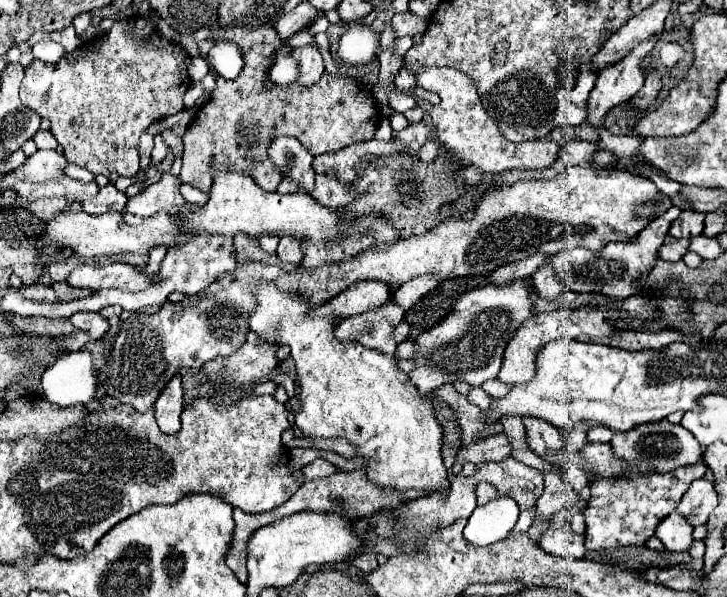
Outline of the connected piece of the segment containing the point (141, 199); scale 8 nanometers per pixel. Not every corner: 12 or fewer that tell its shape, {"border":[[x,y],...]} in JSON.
{"border":[[165,172],[129,198],[125,212],[181,220],[189,208],[183,182]]}

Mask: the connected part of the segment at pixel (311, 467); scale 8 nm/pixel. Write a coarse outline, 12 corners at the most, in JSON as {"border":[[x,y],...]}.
{"border":[[317,458],[303,468],[305,480],[335,474],[337,468],[325,458]]}

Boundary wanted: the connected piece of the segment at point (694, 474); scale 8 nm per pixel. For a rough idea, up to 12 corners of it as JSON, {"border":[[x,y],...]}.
{"border":[[707,464],[601,478],[587,550],[641,546]]}

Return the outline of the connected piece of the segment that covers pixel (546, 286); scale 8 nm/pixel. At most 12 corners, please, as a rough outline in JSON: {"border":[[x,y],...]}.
{"border":[[543,264],[529,278],[541,300],[561,294],[557,274],[551,264]]}

